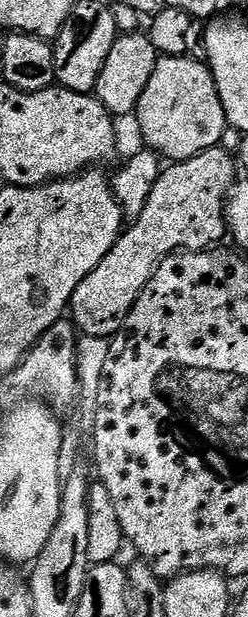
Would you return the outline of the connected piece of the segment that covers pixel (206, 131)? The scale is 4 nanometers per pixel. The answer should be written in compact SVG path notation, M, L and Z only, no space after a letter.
M160 57L134 112L134 117L139 118L139 130L146 145L171 162L189 160L220 145L223 133L229 128L208 63L198 62L193 57Z

